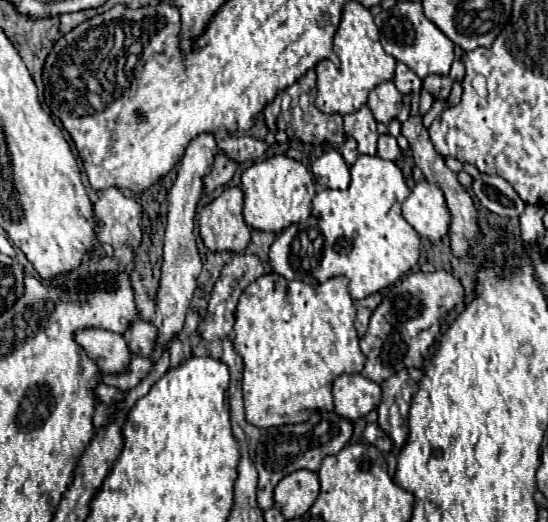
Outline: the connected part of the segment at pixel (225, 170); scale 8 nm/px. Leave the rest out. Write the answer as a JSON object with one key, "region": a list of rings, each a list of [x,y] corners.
{"region":[[[216,154],[216,162],[212,166],[212,172],[204,178],[204,186],[206,186],[206,192],[218,188],[218,186],[224,186],[232,180],[234,172],[238,168],[238,162],[232,162],[232,158],[228,158],[226,154]]]}

